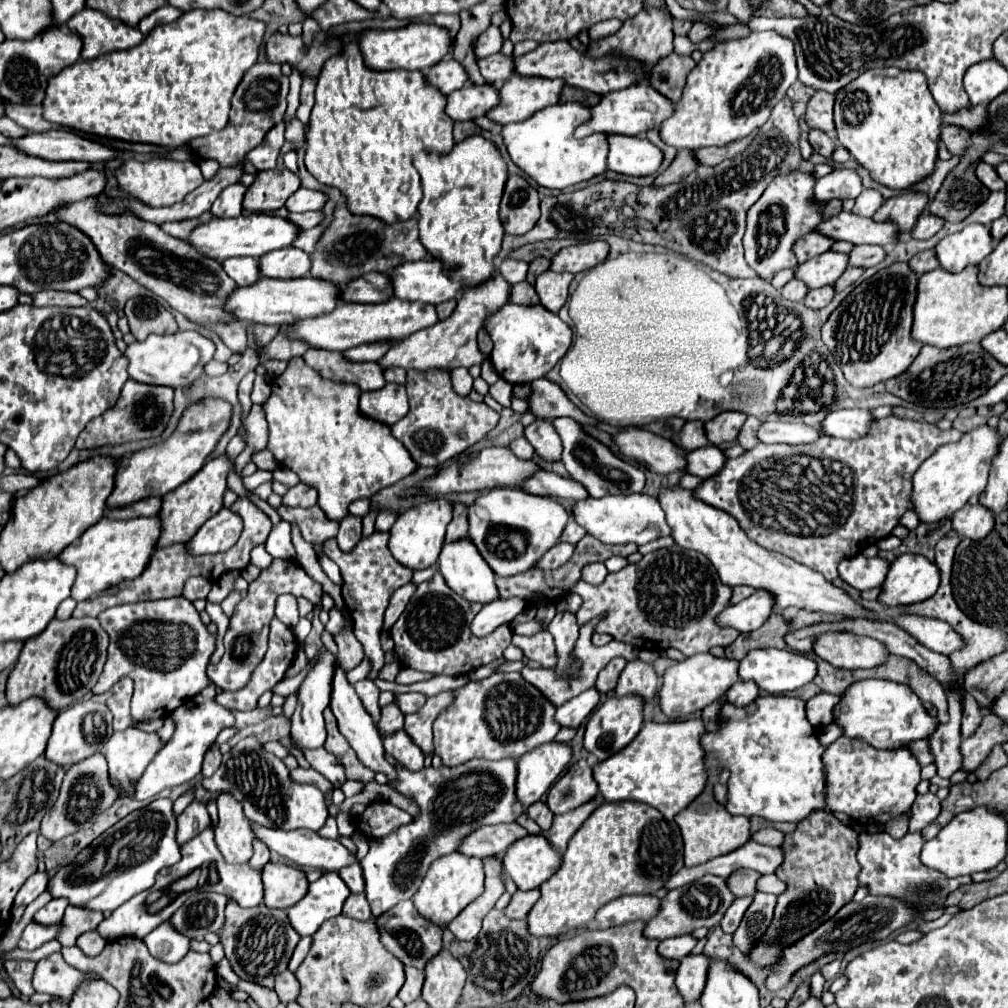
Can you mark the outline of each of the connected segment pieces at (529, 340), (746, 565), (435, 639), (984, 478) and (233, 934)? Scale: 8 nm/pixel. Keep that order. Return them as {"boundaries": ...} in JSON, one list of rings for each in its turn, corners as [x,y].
{"boundaries":[[[[504,304],[504,308],[496,310],[484,320],[484,330],[490,334],[494,342],[494,350],[490,360],[500,378],[510,384],[526,384],[536,378],[544,378],[556,362],[566,354],[572,340],[572,330],[564,324],[558,314],[546,310],[544,306],[518,306]]],[[[680,486],[668,488],[660,492],[660,506],[666,512],[666,522],[672,530],[672,538],[678,546],[696,550],[706,554],[706,558],[714,564],[720,580],[726,586],[752,586],[754,590],[766,590],[772,594],[774,604],[782,610],[786,608],[802,608],[814,612],[832,612],[846,616],[866,616],[868,612],[852,602],[852,598],[832,586],[820,572],[810,570],[808,566],[800,566],[792,558],[764,550],[756,542],[752,542],[744,530],[738,526],[734,518],[726,512],[720,512],[692,496],[692,490],[682,490]]],[[[436,572],[428,582],[416,586],[414,596],[410,598],[406,610],[400,614],[398,622],[390,628],[394,640],[394,652],[404,668],[414,668],[420,672],[436,674],[468,674],[478,666],[490,664],[502,656],[510,646],[512,632],[508,626],[500,626],[486,638],[476,638],[470,632],[470,622],[478,614],[480,604],[466,602],[454,594],[444,578]]],[[[988,424],[978,426],[966,432],[960,442],[940,446],[936,454],[932,454],[922,466],[916,470],[912,480],[912,510],[918,514],[922,524],[936,524],[940,520],[952,518],[956,510],[960,510],[972,496],[982,494],[988,482],[988,470],[992,466],[992,458],[998,450],[1000,436]]],[[[228,902],[224,926],[216,934],[220,936],[220,942],[224,946],[224,952],[226,952],[226,958],[230,960],[232,970],[242,980],[260,984],[270,990],[274,988],[276,974],[282,974],[288,968],[292,952],[300,942],[300,936],[296,934],[296,930],[292,930],[292,924],[288,922],[286,912],[268,908],[264,904],[256,908],[240,908],[238,904]]]]}

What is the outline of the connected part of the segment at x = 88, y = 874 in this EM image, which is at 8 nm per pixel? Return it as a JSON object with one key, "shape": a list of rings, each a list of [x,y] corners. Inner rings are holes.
{"shape":[[[158,798],[142,810],[130,812],[126,818],[116,822],[112,828],[102,832],[88,848],[84,848],[74,862],[56,870],[50,876],[46,892],[52,898],[66,898],[72,906],[88,908],[88,910],[116,910],[124,902],[128,902],[138,892],[144,892],[154,886],[154,878],[162,868],[174,866],[180,860],[180,846],[176,844],[176,818],[172,814],[172,802],[166,798]]]}

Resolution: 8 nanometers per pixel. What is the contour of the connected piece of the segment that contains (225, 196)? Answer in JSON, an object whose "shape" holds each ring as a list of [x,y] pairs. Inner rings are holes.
{"shape":[[[230,184],[230,186],[226,186],[220,192],[220,196],[216,198],[216,202],[212,204],[210,212],[214,216],[224,216],[224,218],[240,216],[242,214],[242,198],[244,198],[244,192],[246,192],[246,188],[242,184]]]}

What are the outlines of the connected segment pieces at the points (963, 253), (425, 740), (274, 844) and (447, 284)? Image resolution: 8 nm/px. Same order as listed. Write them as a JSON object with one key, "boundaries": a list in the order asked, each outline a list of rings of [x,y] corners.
{"boundaries":[[[[968,224],[964,230],[954,232],[954,234],[946,236],[944,240],[940,240],[936,246],[940,266],[948,272],[960,272],[970,264],[980,264],[992,250],[994,250],[994,244],[990,238],[990,228],[984,224]]],[[[440,692],[438,696],[432,696],[426,700],[426,704],[414,712],[408,714],[404,720],[404,732],[412,738],[412,742],[424,752],[424,756],[434,754],[432,746],[432,722],[436,720],[436,714],[452,704],[454,694],[452,692]]],[[[250,822],[254,838],[260,840],[262,844],[266,844],[272,852],[278,852],[280,856],[292,860],[298,866],[312,866],[312,868],[322,868],[322,870],[340,870],[348,864],[356,862],[356,856],[350,854],[340,840],[328,840],[328,838],[320,838],[316,832],[312,830],[274,830],[274,828],[266,828],[260,826],[256,822]]],[[[416,260],[404,262],[396,266],[396,270],[388,272],[392,278],[394,296],[408,302],[424,302],[424,304],[440,304],[462,294],[462,286],[450,280],[438,260]]]]}

